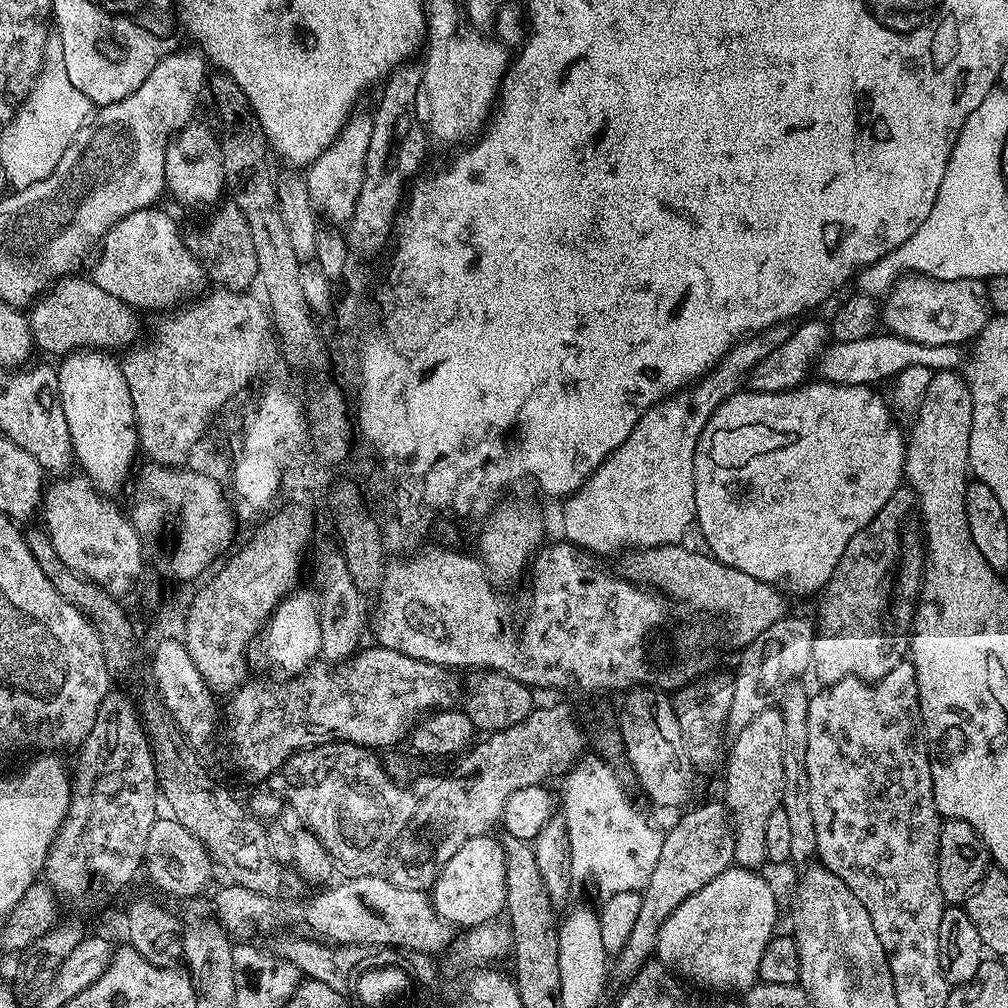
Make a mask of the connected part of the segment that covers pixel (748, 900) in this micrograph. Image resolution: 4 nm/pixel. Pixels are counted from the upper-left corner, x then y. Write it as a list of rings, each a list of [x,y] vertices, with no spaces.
[[[733,866],[718,874],[714,882],[706,882],[698,894],[690,894],[690,898],[662,922],[655,959],[677,977],[693,980],[688,981],[693,985],[701,984],[696,985],[701,989],[717,988],[720,994],[743,994],[754,987],[762,954],[774,939],[772,931],[780,912],[775,890],[760,875],[751,868]]]

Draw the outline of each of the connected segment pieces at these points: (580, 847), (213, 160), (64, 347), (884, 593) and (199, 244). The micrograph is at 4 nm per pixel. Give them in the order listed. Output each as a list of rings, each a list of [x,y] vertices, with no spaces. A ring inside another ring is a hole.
[[[586,754],[579,758],[563,775],[561,813],[567,826],[570,842],[571,877],[590,880],[601,897],[618,893],[643,891],[654,874],[659,851],[662,850],[664,832],[654,828],[634,804],[615,772],[600,758]]]
[[[191,122],[185,125],[180,132],[176,133],[175,136],[169,140],[168,145],[166,146],[166,166],[164,167],[164,187],[166,189],[167,195],[170,197],[173,196],[180,204],[212,204],[215,205],[217,201],[221,199],[220,195],[225,195],[226,185],[224,183],[224,167],[222,166],[222,154],[220,153],[220,141],[218,139],[217,133],[212,132],[204,124],[198,124],[198,122]]]
[[[80,274],[57,280],[27,313],[33,345],[39,351],[41,348],[44,352],[53,352],[56,358],[81,350],[127,349],[141,339],[140,320],[136,316],[139,315],[131,306],[114,298],[114,294],[106,294],[92,279],[84,277],[83,280]]]
[[[901,486],[890,494],[886,506],[874,514],[872,521],[850,538],[850,546],[846,546],[842,558],[838,558],[834,574],[822,589],[820,613],[814,616],[816,637],[811,666],[821,685],[837,684],[842,678],[851,676],[869,682],[881,680],[894,670],[894,666],[905,663],[910,652],[912,616],[916,613],[920,585],[924,582],[925,563],[926,545],[916,493],[907,486]]]
[[[224,203],[212,210],[217,212],[210,213],[192,233],[184,236],[184,245],[200,262],[205,277],[213,280],[213,285],[229,288],[232,292],[248,292],[251,284],[255,285],[258,280],[258,253],[254,250],[250,235],[250,222],[246,222],[246,217],[236,204]]]

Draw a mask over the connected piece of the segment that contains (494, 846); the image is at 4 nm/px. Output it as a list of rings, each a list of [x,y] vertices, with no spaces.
[[[477,834],[471,836],[458,850],[454,853],[454,858],[442,866],[438,878],[432,883],[430,889],[430,899],[432,908],[436,911],[447,924],[451,924],[453,929],[471,930],[477,928],[480,924],[486,924],[497,919],[496,915],[505,911],[507,902],[507,890],[504,886],[506,880],[506,862],[505,862],[505,845],[500,845],[490,834]]]

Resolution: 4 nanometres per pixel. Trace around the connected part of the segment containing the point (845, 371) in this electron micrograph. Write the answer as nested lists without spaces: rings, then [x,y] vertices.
[[[877,334],[858,338],[858,342],[832,342],[825,347],[818,361],[819,379],[829,384],[842,386],[876,386],[879,380],[891,381],[902,370],[922,366],[925,370],[956,372],[966,364],[965,345],[922,346],[922,342],[903,340],[901,336]]]

